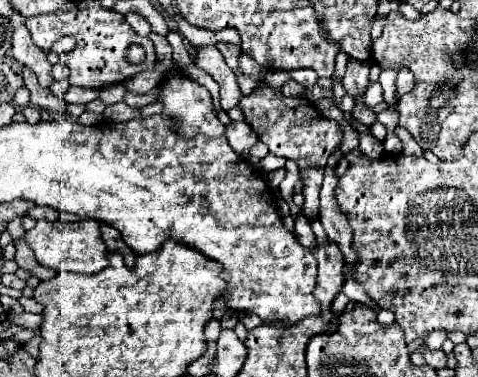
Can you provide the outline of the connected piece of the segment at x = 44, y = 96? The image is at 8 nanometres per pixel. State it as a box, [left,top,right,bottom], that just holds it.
[22,69,68,117]

